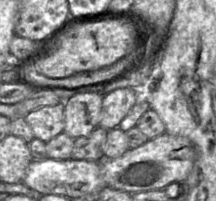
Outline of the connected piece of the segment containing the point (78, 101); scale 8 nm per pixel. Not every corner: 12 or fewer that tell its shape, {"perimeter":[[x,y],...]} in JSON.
{"perimeter":[[103,94],[64,101],[64,132],[86,136],[99,126]]}

